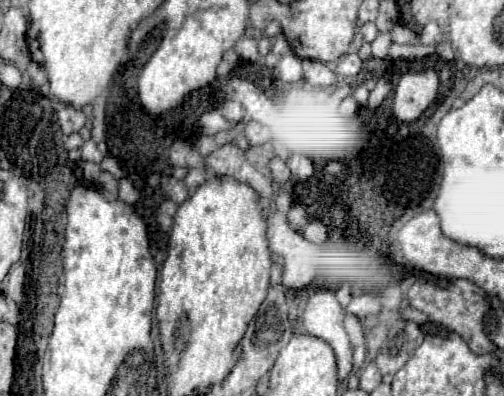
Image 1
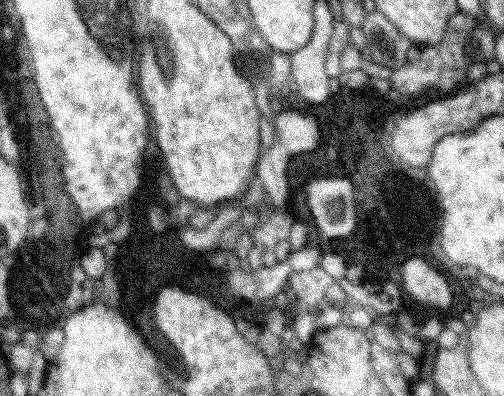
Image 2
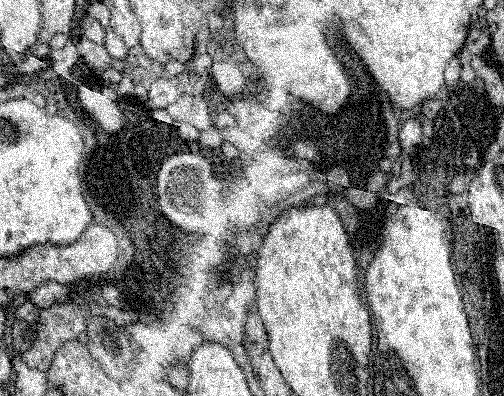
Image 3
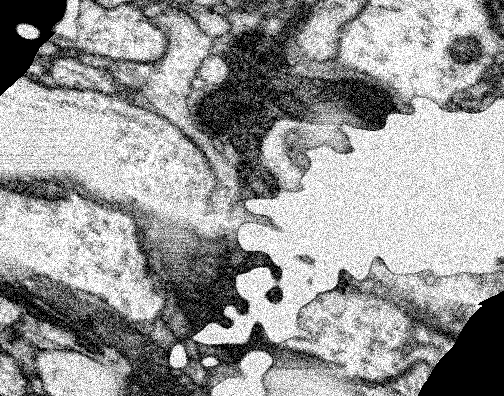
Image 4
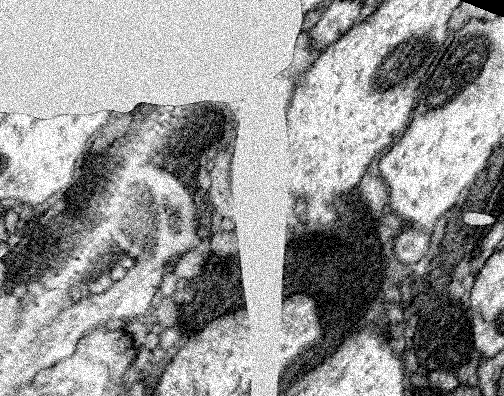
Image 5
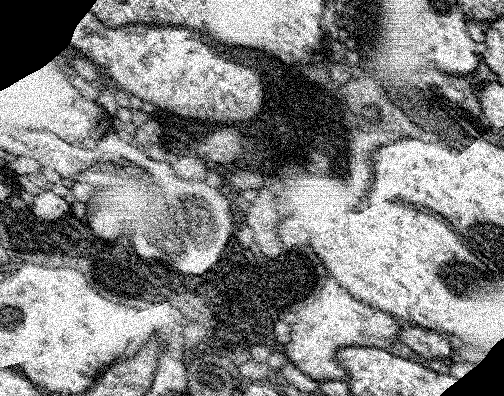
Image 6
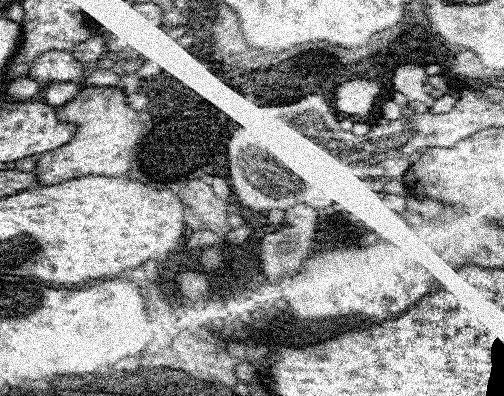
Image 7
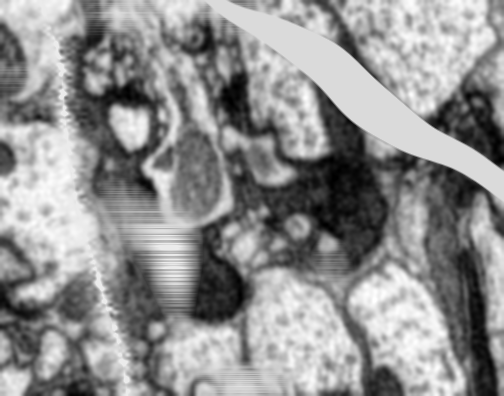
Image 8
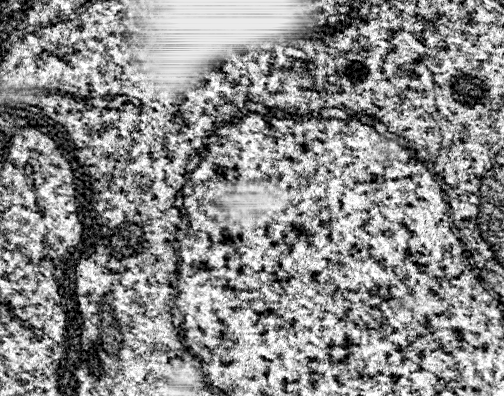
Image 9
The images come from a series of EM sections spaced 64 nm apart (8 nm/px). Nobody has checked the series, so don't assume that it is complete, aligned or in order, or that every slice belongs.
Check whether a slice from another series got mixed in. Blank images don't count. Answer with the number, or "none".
9

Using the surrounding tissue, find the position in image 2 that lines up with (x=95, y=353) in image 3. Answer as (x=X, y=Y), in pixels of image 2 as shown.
(x=401, y=37)

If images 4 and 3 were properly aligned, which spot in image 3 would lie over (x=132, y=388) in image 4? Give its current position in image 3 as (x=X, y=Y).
(x=468, y=165)

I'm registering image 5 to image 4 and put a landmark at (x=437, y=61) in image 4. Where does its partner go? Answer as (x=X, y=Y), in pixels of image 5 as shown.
(x=18, y=160)

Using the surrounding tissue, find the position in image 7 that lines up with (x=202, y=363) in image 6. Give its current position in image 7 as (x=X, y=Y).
(x=208, y=13)

